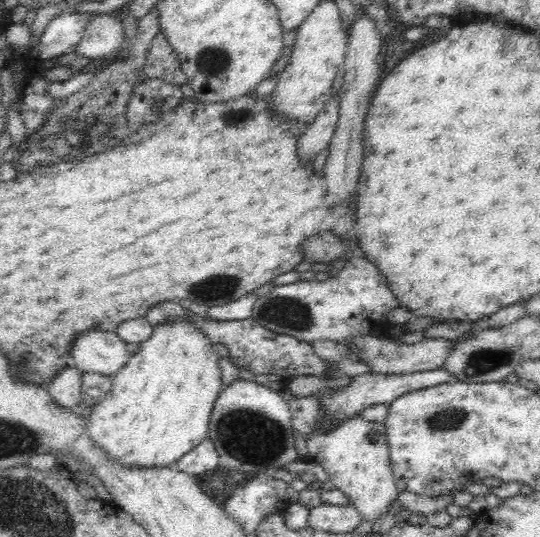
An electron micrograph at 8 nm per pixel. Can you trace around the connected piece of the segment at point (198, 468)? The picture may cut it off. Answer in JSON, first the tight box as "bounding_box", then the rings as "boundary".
{"bounding_box":[175,436,219,477],"boundary":[[[208,436],[202,443],[199,443],[189,452],[186,452],[186,454],[176,462],[175,468],[193,477],[205,476],[219,469],[218,463],[217,449]]]}

